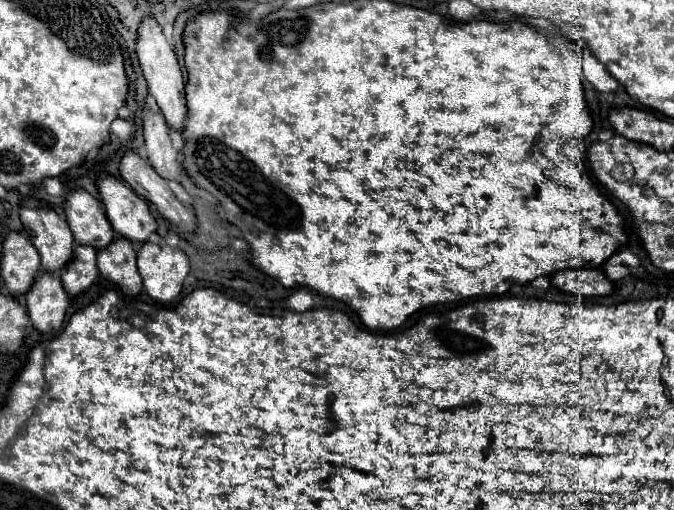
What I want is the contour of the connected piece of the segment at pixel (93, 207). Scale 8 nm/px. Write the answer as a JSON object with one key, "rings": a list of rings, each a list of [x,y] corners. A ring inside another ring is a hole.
{"rings":[[[72,190],[64,204],[68,226],[74,242],[102,250],[114,240],[114,230],[104,214],[102,204],[84,190]]]}

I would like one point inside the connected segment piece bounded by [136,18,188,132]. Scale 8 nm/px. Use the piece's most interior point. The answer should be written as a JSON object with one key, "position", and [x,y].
{"position":[158,61]}

